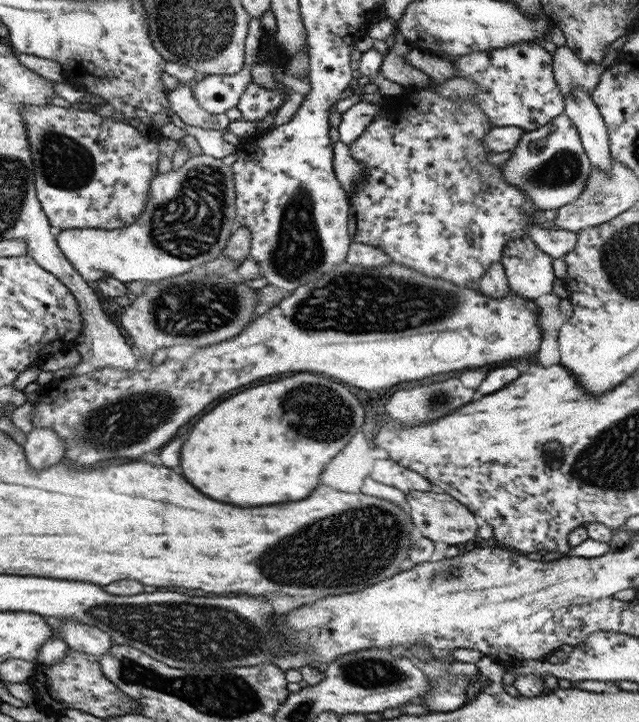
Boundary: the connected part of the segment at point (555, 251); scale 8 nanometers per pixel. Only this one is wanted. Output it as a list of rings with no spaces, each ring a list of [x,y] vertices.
[[[538,224],[528,225],[528,236],[544,253],[554,258],[561,258],[574,250],[576,233],[568,230],[542,228]]]

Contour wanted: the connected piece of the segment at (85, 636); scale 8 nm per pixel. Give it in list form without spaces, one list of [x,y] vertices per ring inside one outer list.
[[[63,620],[57,632],[70,649],[92,654],[98,659],[106,655],[108,649],[116,643],[108,633],[103,632],[100,628],[83,624],[78,620]]]

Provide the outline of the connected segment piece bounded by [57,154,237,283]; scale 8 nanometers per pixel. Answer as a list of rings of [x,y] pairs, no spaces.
[[[192,155],[186,163],[166,173],[158,172],[150,181],[150,193],[145,210],[136,217],[134,223],[112,230],[104,229],[64,229],[57,236],[57,245],[73,267],[87,283],[101,283],[108,277],[120,282],[159,281],[164,278],[177,277],[194,267],[220,257],[226,249],[230,234],[234,232],[234,218],[237,215],[237,189],[233,167],[224,164],[222,159],[210,155]]]

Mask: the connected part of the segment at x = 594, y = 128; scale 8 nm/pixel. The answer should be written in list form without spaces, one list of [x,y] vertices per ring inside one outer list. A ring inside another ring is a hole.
[[[575,89],[564,98],[563,114],[576,126],[582,147],[592,166],[608,172],[613,158],[609,148],[608,129],[592,101],[591,93]]]

